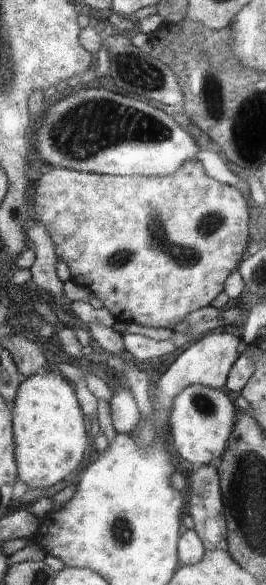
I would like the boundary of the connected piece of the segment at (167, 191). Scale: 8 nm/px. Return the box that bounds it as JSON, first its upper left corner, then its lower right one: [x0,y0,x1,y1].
[32,160,247,330]

